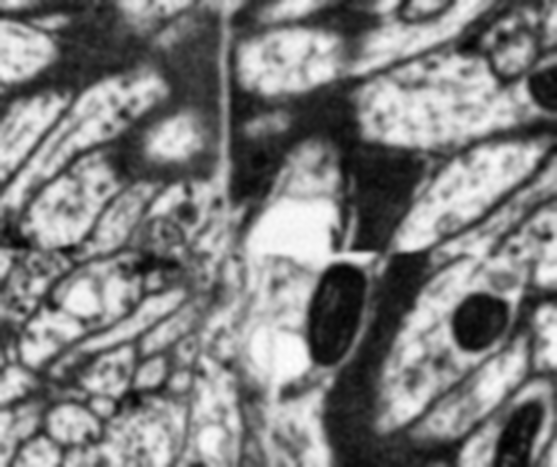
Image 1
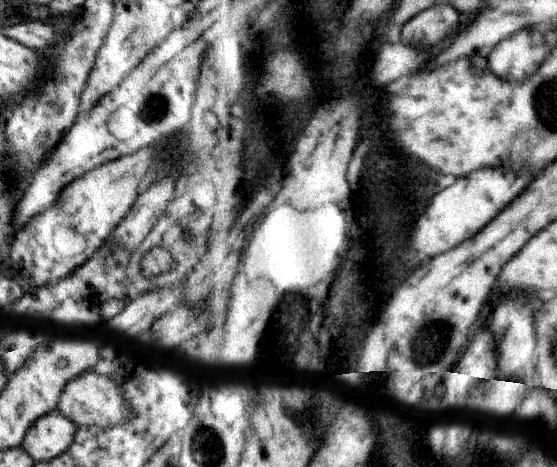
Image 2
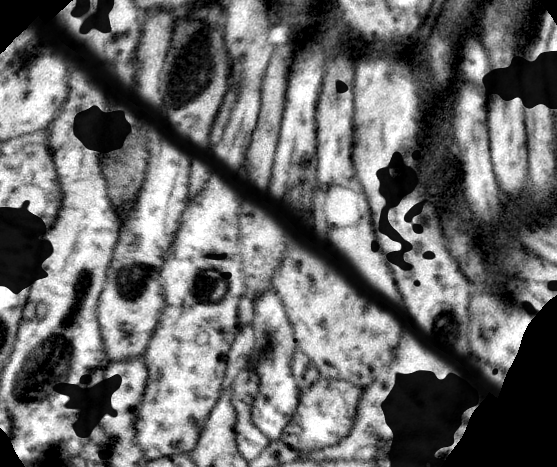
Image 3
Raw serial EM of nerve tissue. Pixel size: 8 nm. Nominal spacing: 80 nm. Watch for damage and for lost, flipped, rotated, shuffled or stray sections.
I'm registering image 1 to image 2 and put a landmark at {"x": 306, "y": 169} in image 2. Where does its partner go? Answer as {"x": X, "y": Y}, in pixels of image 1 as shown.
{"x": 306, "y": 158}

